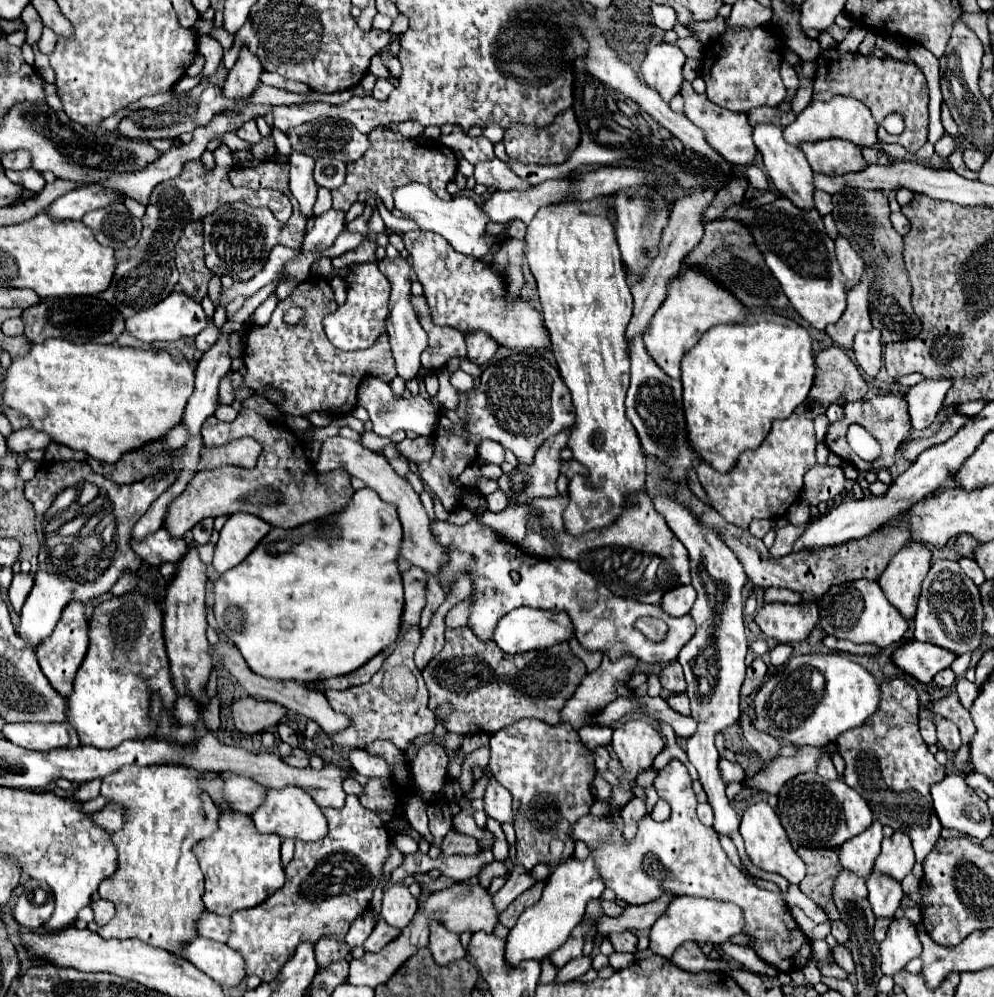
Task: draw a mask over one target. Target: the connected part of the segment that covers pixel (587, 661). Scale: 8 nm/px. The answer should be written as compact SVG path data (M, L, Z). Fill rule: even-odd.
M572 637L570 641L568 641L570 649L574 655L576 655L586 666L587 672L591 673L596 670L602 660L603 654L600 651L591 652L586 649L579 649L580 644L576 637Z

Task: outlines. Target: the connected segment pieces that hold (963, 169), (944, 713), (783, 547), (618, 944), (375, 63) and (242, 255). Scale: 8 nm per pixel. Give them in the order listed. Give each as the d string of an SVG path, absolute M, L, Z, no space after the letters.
M956 149L956 151L950 155L948 161L950 161L952 169L954 169L958 175L962 175L962 177L966 177L966 179L972 179L972 181L978 179L978 173L976 173L976 171L970 171L970 169L964 165L964 161L962 161L962 149Z
M950 693L948 697L942 697L938 701L932 701L928 707L930 713L938 715L938 717L946 717L950 721L954 721L960 729L962 735L962 743L970 745L972 737L974 737L974 721L970 717L970 711L962 707L962 703L958 701L956 693Z
M788 523L784 529L776 529L776 541L774 541L770 553L774 557L782 557L782 555L790 553L792 551L792 543L796 543L796 539L800 537L800 531L804 531L804 527L808 527L808 525L796 527L796 525Z
M624 931L624 933L612 933L608 939L612 941L616 953L634 953L634 951L636 951L638 939L636 939L636 935L630 933L630 931Z
M376 53L376 55L372 57L372 61L370 61L370 71L372 71L376 77L386 77L386 79L394 81L394 77L390 77L388 69L384 67L384 63L382 63L382 59L380 59L380 53Z
M230 203L220 207L216 213L206 217L204 221L204 261L206 267L216 275L230 275L234 281L252 279L264 265L268 253L274 245L302 245L306 233L306 219L294 209L288 225L276 223L274 215L268 209L254 209L244 203Z

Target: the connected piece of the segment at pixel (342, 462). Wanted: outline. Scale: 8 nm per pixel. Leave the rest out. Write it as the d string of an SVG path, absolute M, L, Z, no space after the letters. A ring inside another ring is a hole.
M336 435L336 437L328 437L322 443L320 459L316 461L314 469L320 471L320 473L328 473L328 471L334 471L334 469L344 469L352 477L362 479L366 483L366 487L374 489L380 495L382 501L394 503L396 509L398 509L402 527L404 527L404 541L402 541L402 551L400 551L402 557L406 557L412 565L422 567L428 575L432 575L440 581L440 567L444 567L444 563L448 561L448 553L444 551L444 547L440 547L440 543L436 543L436 537L432 535L432 529L430 529L430 519L424 511L424 505L422 505L418 493L410 487L410 483L404 477L400 477L390 467L390 463L386 461L384 455L366 449L356 441L350 441L350 439L344 439L340 435Z

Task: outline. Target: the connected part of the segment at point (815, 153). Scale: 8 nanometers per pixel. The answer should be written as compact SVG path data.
M842 139L802 143L802 151L812 171L820 171L824 175L846 175L868 167L862 159L862 149Z

